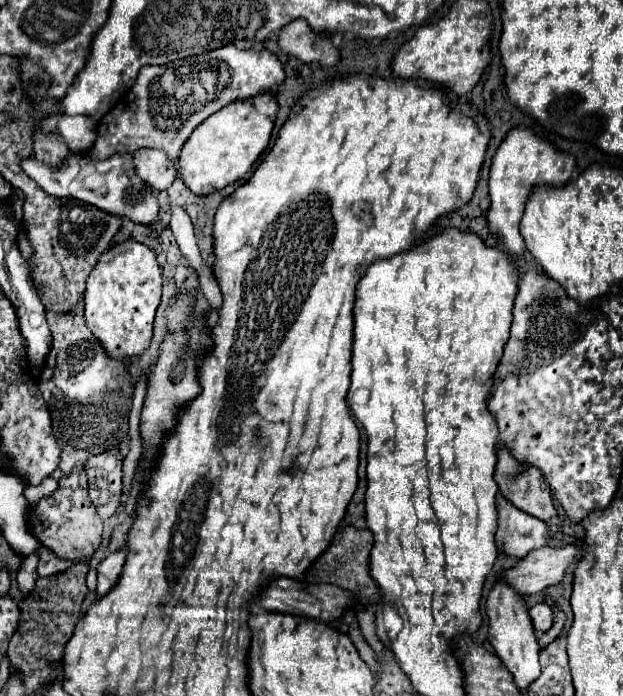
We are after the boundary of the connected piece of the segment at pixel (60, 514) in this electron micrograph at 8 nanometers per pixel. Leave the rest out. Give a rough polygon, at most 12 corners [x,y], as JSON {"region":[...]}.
{"region":[[86,472],[30,510],[30,530],[58,558],[102,542]]}

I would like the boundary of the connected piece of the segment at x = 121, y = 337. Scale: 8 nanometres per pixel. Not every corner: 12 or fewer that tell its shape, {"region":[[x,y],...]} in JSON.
{"region":[[112,246],[86,280],[88,328],[112,358],[146,352],[156,252]]}

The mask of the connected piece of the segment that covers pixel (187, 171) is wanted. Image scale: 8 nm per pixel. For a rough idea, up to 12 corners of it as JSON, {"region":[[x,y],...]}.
{"region":[[272,92],[206,118],[178,160],[198,196],[240,180],[266,150]]}

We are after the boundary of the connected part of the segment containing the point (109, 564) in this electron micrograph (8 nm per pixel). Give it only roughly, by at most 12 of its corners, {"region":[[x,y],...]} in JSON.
{"region":[[112,552],[98,568],[98,596],[118,582],[126,552]]}

